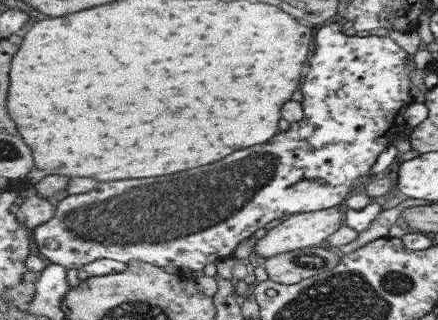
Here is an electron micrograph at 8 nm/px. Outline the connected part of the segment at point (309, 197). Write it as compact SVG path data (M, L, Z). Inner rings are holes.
M333 22L329 25L321 25L318 28L317 43L315 44L314 56L309 62L309 68L302 83L301 94L305 117L298 122L291 122L286 131L280 131L274 135L268 143L259 144L240 152L234 152L234 156L228 156L228 160L220 160L218 164L200 166L190 172L178 172L172 176L160 176L160 178L138 178L138 180L118 180L118 182L100 182L94 190L82 194L67 196L56 202L56 214L54 218L33 230L35 243L38 251L51 263L60 264L66 269L84 269L86 265L100 259L114 259L124 264L141 261L156 267L181 271L184 268L192 272L203 271L208 264L215 261L230 258L241 242L252 237L252 234L260 228L264 228L268 222L278 218L290 217L302 212L316 212L325 208L334 208L355 192L363 189L370 180L376 176L369 176L372 166L376 164L378 156L398 138L398 134L405 129L403 114L412 106L414 98L410 94L410 71L406 67L409 52L402 48L396 41L387 36L346 36L342 32L342 23Z

